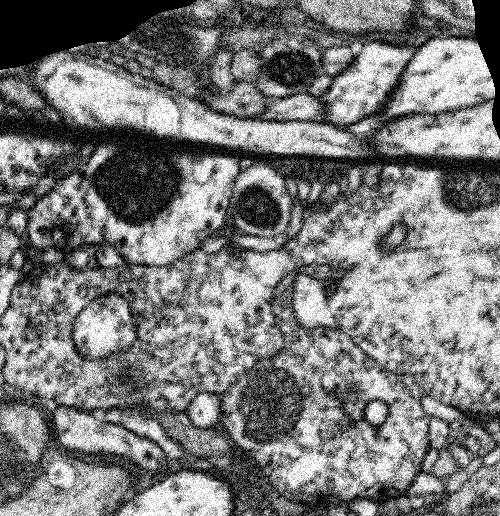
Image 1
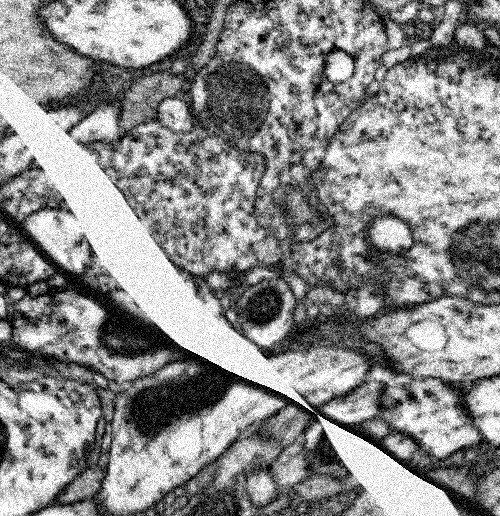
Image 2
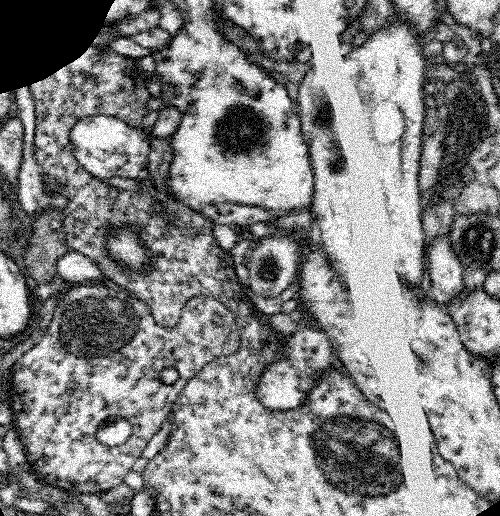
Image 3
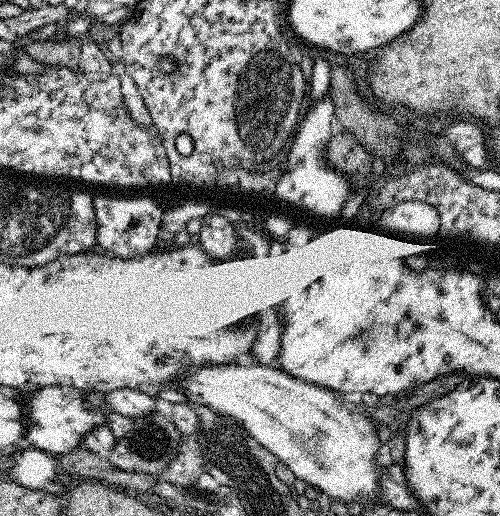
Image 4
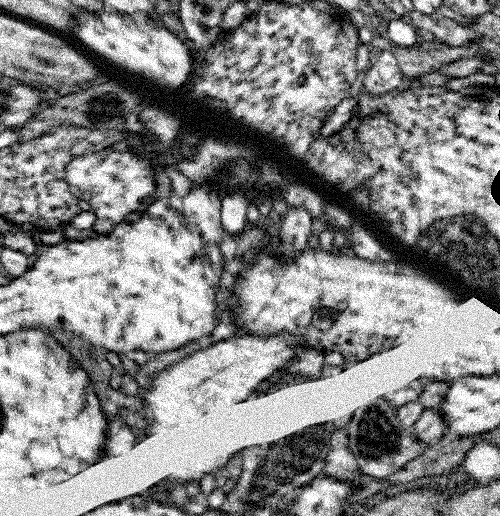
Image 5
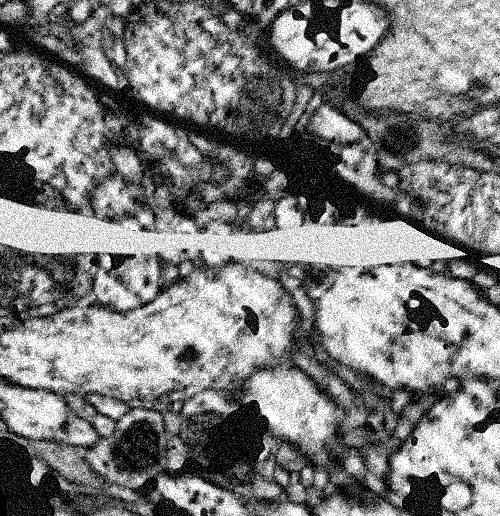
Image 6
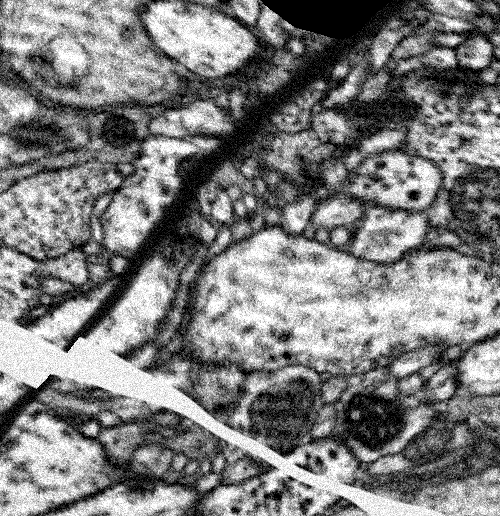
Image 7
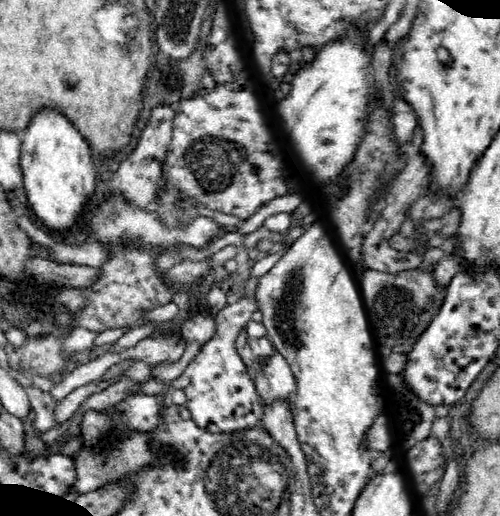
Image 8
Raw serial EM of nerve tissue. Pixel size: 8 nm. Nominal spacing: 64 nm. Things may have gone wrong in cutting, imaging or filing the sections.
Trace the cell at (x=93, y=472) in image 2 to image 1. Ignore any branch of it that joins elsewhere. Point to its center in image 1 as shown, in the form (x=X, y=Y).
(x=21, y=92)

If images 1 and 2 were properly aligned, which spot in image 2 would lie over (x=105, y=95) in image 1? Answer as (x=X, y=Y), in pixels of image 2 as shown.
(x=141, y=479)

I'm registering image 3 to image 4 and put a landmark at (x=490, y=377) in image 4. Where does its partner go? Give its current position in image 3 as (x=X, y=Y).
(x=221, y=4)

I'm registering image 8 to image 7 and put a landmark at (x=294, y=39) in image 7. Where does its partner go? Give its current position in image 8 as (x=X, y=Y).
(x=36, y=251)

